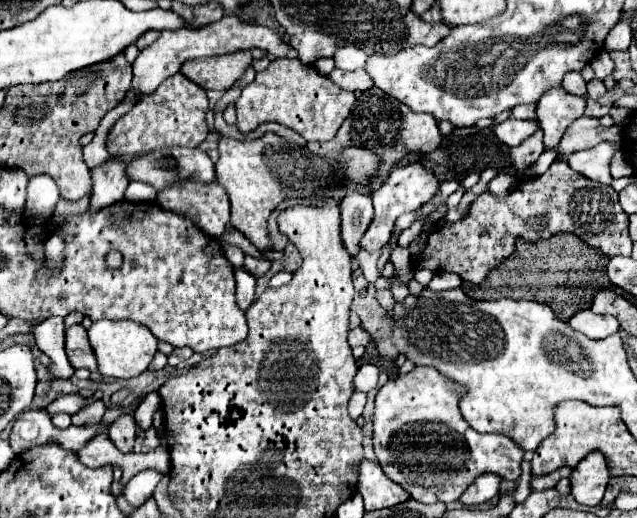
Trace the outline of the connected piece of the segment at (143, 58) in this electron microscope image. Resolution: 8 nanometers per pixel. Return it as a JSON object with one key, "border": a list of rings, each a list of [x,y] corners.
{"border":[[[224,16],[218,22],[212,22],[208,26],[202,28],[180,28],[176,32],[164,30],[160,34],[160,38],[144,48],[138,58],[134,60],[132,68],[134,68],[134,80],[132,80],[132,88],[142,94],[148,94],[152,90],[156,90],[160,86],[160,82],[176,72],[180,72],[180,66],[188,60],[188,58],[204,58],[204,56],[218,56],[218,54],[230,54],[236,50],[250,50],[250,48],[260,48],[264,52],[270,52],[272,58],[280,58],[286,56],[288,46],[278,38],[278,34],[266,26],[260,24],[248,24],[242,22],[236,16]]]}

